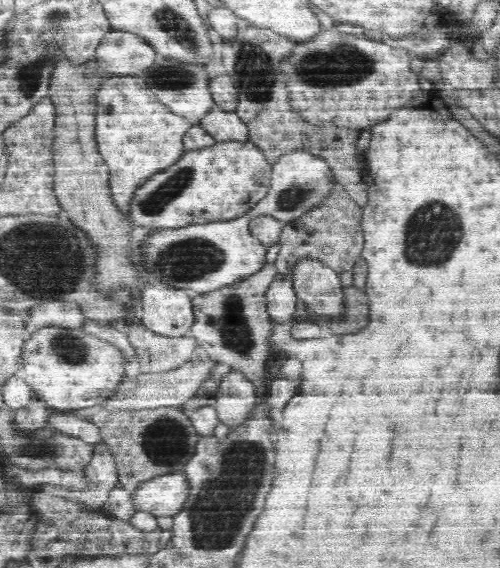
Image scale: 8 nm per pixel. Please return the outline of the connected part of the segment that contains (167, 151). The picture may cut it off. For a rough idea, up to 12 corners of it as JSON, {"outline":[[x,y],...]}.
{"outline":[[113,75],[96,139],[108,192],[129,218],[136,191],[187,152],[194,122],[142,77]]}

